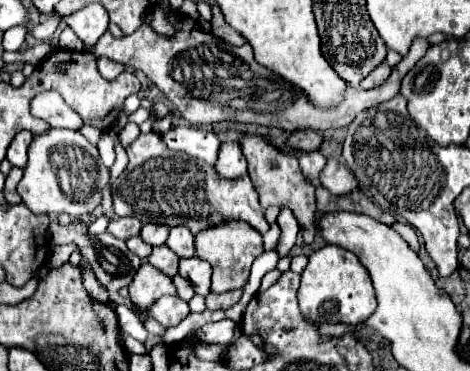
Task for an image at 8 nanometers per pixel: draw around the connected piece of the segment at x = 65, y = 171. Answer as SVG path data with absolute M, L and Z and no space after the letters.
M48 129L36 135L28 147L28 165L18 183L18 193L34 213L48 213L52 217L68 213L72 219L82 219L100 205L100 191L108 181L110 171L102 165L98 149L78 131Z

